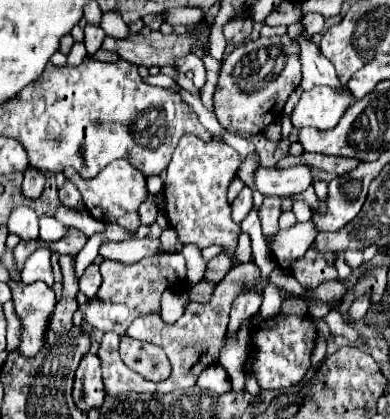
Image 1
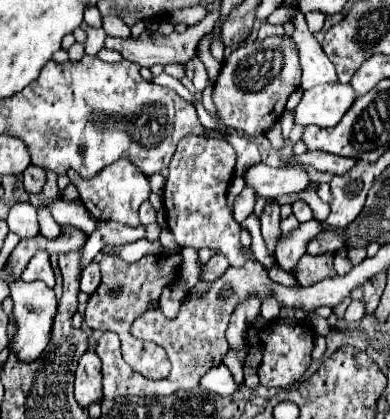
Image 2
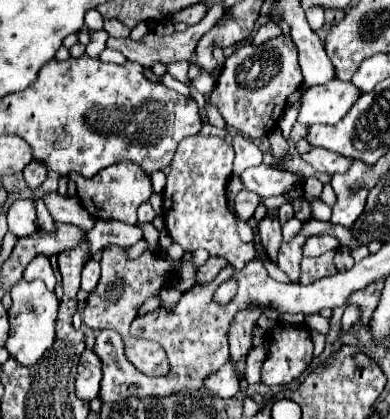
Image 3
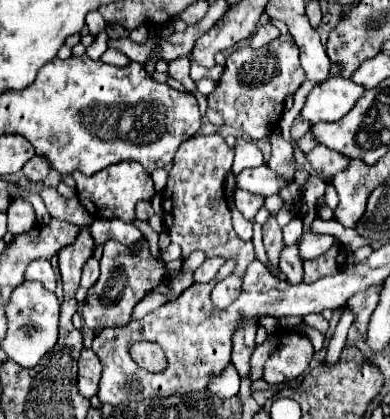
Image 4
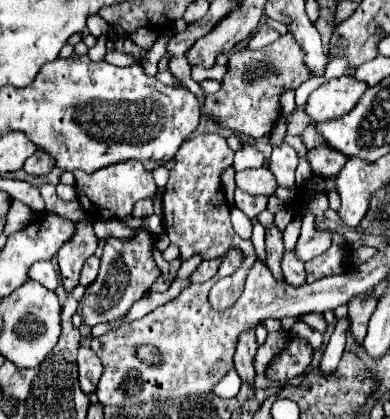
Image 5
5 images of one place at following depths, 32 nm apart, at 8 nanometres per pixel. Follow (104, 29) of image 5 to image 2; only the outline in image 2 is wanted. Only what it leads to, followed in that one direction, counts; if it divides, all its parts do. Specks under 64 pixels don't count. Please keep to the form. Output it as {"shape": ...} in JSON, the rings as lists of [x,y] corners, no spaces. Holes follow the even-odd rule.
{"shape":[[[90,6],[85,10],[84,21],[90,27],[99,28],[102,26],[102,15],[97,6]]]}

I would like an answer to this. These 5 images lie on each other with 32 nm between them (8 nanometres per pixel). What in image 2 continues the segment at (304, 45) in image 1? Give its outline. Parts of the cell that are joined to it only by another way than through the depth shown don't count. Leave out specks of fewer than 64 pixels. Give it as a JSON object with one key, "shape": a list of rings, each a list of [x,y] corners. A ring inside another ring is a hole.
{"shape":[[[296,10],[296,14],[294,14],[294,26],[296,26],[296,32],[294,32],[292,40],[296,42],[296,46],[300,50],[300,64],[302,64],[300,88],[310,90],[316,84],[336,84],[338,76],[334,70],[334,64],[328,60],[328,56],[324,56],[314,34],[308,32],[304,14],[300,10]]]}

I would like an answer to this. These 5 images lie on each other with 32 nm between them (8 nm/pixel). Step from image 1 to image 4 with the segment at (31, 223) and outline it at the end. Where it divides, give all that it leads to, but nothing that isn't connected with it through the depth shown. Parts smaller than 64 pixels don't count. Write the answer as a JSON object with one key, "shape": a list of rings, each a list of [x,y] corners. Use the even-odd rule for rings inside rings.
{"shape":[[[16,198],[7,212],[7,230],[12,232],[14,236],[16,234],[26,234],[30,232],[34,226],[36,226],[36,214],[34,214],[34,208],[30,202],[22,200],[22,198]],[[30,218],[32,218],[32,224],[30,224]]]}

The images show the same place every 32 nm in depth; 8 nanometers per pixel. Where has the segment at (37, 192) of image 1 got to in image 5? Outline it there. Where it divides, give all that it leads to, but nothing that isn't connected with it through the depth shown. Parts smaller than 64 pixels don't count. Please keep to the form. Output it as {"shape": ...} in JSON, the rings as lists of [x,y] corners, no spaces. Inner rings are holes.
{"shape":[[[36,152],[34,156],[30,156],[24,164],[24,170],[30,176],[46,176],[52,170],[52,160],[48,160],[48,156],[44,156],[44,152]]]}

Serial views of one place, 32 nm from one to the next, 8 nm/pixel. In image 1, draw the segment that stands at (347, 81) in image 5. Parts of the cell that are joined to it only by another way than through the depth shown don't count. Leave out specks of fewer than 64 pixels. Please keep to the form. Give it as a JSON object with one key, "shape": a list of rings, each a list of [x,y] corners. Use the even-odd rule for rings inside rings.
{"shape":[[[312,88],[308,92],[302,92],[290,116],[292,126],[312,126],[318,130],[330,130],[338,124],[340,116],[350,106],[350,100],[352,94],[348,90],[332,92],[332,88]]]}

